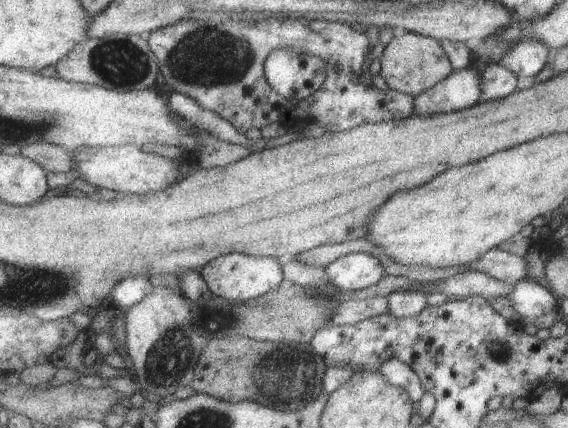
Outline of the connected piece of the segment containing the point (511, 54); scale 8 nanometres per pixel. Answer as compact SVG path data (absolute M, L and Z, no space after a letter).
M523 38L515 42L498 63L516 77L535 76L549 59L549 50L543 42L533 38Z

